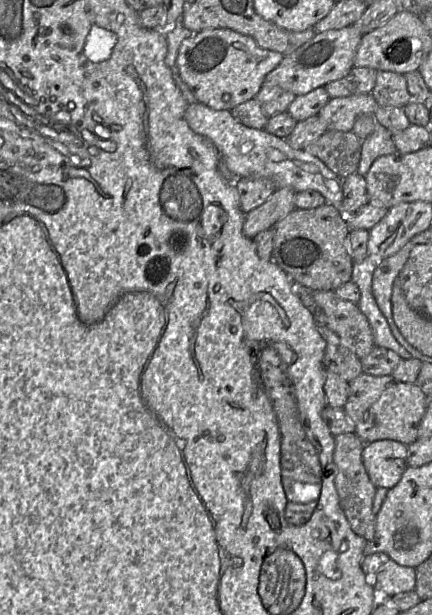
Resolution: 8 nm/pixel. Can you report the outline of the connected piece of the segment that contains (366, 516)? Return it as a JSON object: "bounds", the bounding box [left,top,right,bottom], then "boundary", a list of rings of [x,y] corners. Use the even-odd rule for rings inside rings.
{"bounds":[334,433,377,541],"boundary":[[[355,433],[334,436],[334,439],[335,486],[341,508],[353,532],[370,541],[375,535],[376,516],[373,513],[373,502],[377,488],[369,479],[363,466],[362,452],[365,443]]]}

